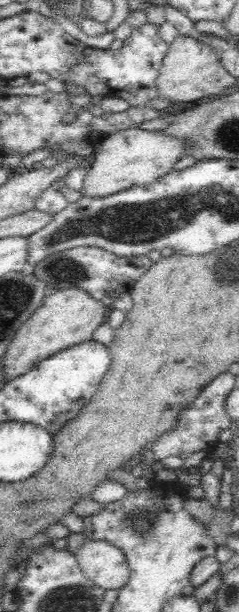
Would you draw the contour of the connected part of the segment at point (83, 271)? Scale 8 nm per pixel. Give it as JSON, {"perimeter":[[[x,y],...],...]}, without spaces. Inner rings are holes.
{"perimeter":[[[80,246],[65,251],[50,253],[45,259],[34,265],[34,276],[46,281],[54,290],[85,289],[93,298],[110,306],[116,297],[131,289],[132,285],[153,265],[148,255],[137,257],[119,257],[99,247]]]}

